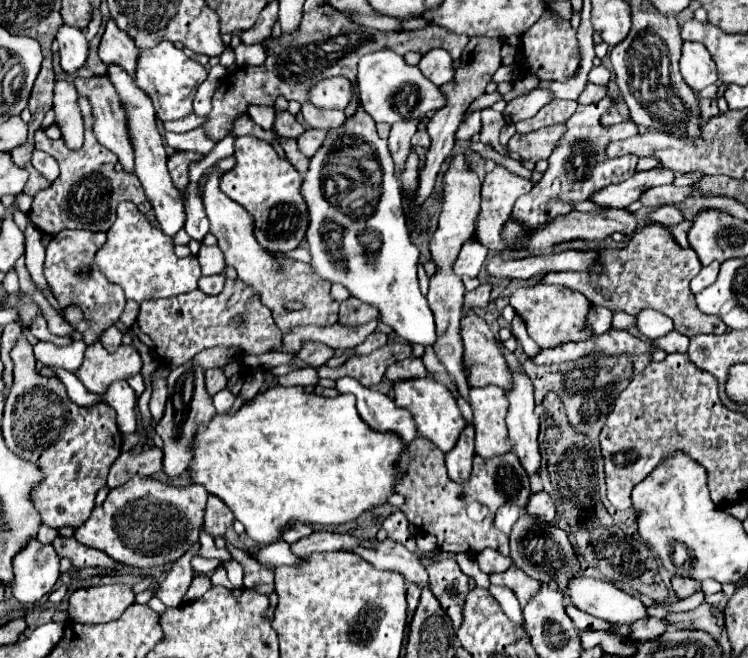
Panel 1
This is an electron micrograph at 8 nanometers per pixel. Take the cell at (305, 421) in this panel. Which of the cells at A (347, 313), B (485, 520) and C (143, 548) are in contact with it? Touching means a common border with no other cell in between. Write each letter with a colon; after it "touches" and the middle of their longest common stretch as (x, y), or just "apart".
A: apart
B: touches (398, 470)
C: touches (203, 487)

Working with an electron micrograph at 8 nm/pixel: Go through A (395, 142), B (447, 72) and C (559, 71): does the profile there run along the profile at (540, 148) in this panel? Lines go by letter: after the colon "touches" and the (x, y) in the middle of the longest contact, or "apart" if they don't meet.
A: apart
B: apart
C: apart

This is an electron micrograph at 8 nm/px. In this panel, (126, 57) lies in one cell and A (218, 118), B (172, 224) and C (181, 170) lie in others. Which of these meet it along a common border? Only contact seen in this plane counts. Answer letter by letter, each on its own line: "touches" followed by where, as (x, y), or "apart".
A: apart
B: touches (122, 68)
C: apart

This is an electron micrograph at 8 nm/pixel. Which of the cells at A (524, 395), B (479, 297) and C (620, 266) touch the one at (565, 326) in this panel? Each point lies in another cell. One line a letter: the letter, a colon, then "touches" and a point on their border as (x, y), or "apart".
A: apart
B: apart
C: touches (569, 289)

